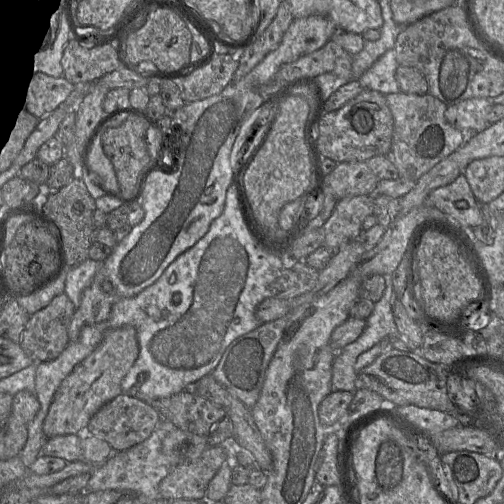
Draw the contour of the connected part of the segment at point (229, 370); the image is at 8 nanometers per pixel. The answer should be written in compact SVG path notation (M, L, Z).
M288 314L276 320L266 322L256 329L236 338L226 349L211 375L221 383L232 396L238 398L248 408L252 408L259 399L268 365L283 337Z

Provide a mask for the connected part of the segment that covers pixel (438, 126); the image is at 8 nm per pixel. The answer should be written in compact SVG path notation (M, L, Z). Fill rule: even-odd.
M399 91L385 97L394 123L391 147L386 156L397 168L399 177L417 181L466 142L468 134L447 122L445 111L448 106L433 95Z

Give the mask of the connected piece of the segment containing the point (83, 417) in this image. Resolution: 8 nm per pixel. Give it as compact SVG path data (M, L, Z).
M132 326L109 330L98 347L62 381L56 390L43 423L43 433L47 439L80 434L91 417L106 403L121 394L121 382L139 355L136 329Z

